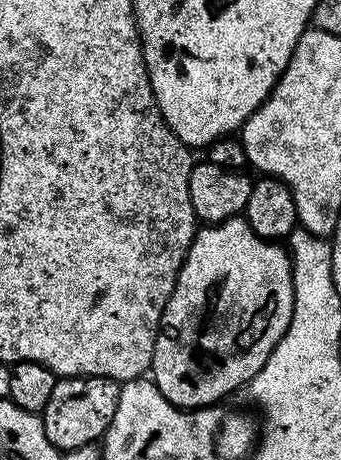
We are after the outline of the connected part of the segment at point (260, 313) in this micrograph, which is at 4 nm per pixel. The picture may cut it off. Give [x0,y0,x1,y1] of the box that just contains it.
[152,216,294,409]

